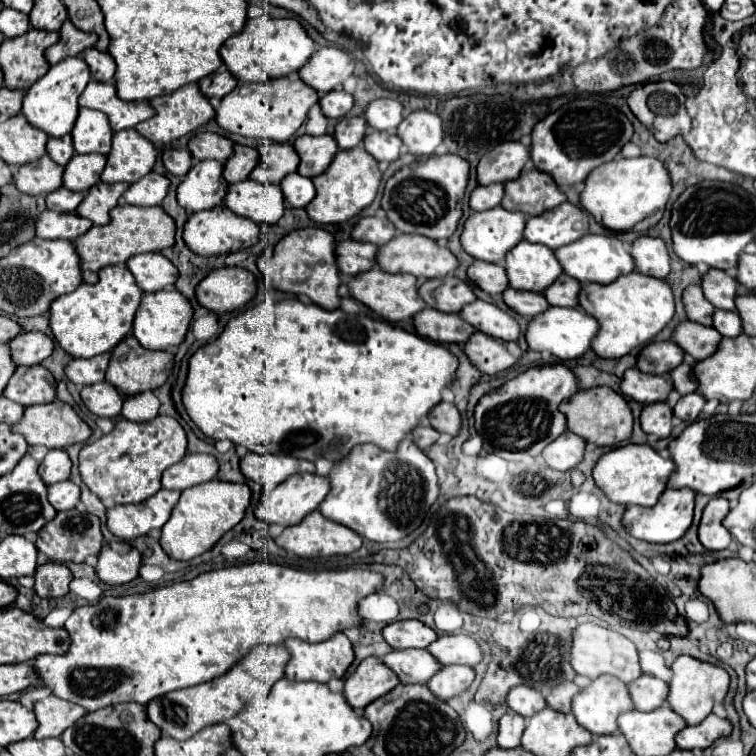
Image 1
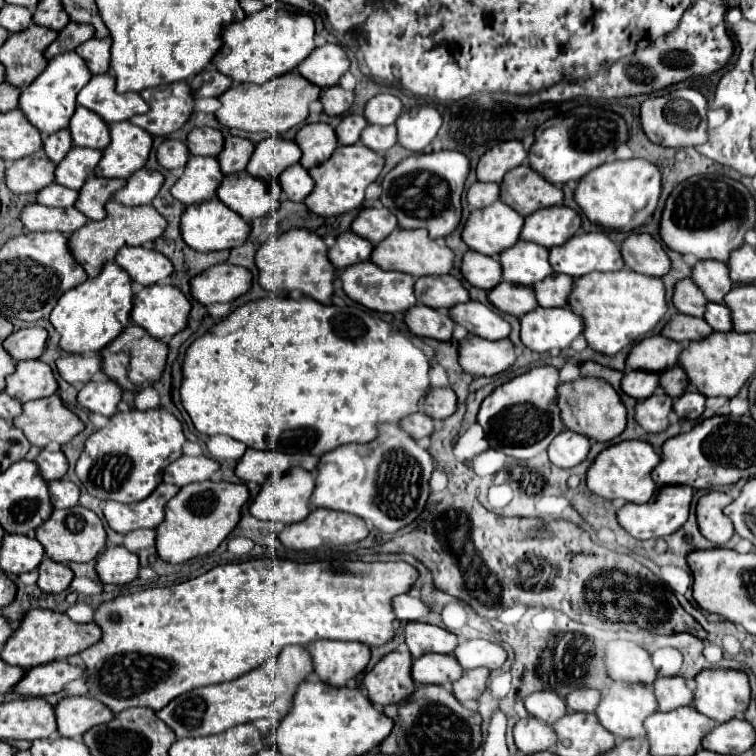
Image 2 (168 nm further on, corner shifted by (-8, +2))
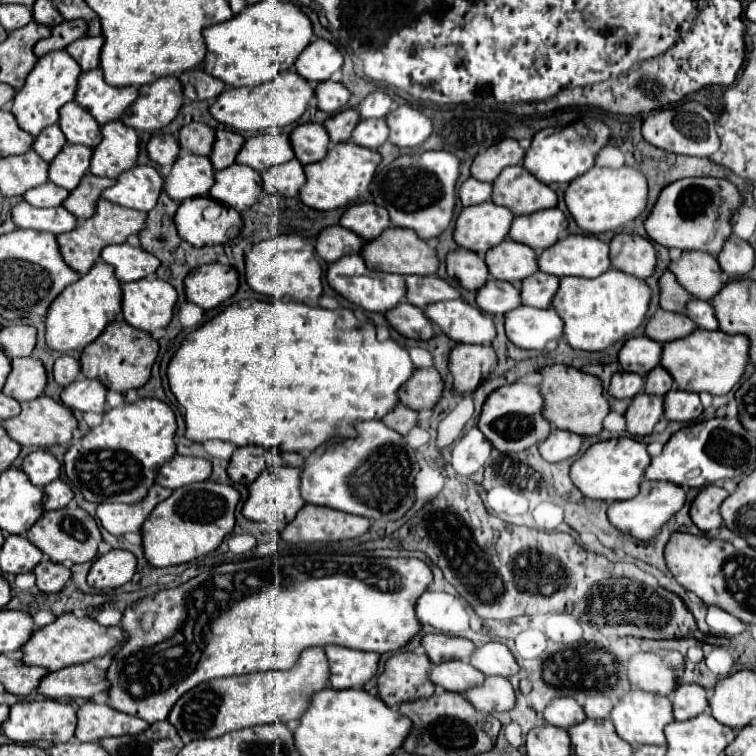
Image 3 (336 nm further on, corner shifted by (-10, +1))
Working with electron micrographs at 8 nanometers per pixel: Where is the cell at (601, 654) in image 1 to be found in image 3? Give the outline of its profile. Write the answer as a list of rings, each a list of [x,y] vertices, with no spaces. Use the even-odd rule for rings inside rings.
[[[637,652],[629,658],[627,678],[631,686],[663,696],[669,696],[677,686],[675,672],[667,668],[657,654],[651,652]]]

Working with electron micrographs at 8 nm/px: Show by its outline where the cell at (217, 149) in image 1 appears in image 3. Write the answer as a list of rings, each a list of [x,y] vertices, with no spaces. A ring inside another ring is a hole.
[[[191,122],[179,130],[179,144],[193,154],[209,156],[215,142],[215,130],[201,122]]]

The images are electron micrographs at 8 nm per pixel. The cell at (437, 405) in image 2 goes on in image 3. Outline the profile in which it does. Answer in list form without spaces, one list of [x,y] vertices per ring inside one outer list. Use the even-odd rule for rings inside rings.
[[[419,368],[399,396],[407,408],[431,410],[443,396],[443,380],[435,368]]]

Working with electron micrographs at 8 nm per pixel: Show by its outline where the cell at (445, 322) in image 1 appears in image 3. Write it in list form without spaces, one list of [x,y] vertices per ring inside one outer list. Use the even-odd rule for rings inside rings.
[[[403,302],[399,308],[387,312],[391,326],[413,340],[431,340],[435,336],[433,322],[425,316],[425,312],[409,302]]]

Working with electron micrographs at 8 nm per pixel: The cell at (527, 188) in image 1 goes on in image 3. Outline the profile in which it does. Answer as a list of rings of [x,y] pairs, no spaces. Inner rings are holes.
[[[511,166],[505,168],[499,180],[493,182],[493,202],[509,208],[515,216],[523,216],[555,208],[557,194],[523,166]]]

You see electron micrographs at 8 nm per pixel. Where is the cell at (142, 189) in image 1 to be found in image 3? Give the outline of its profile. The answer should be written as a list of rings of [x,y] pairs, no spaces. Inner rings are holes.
[[[135,166],[117,178],[117,184],[101,196],[113,204],[149,212],[159,198],[163,180],[153,166]]]

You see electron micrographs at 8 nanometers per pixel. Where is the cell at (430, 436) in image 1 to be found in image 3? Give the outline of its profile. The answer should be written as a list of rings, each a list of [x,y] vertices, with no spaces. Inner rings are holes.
[[[399,404],[399,408],[395,408],[395,412],[391,412],[391,416],[385,416],[383,422],[389,428],[393,428],[395,432],[399,432],[399,434],[405,436],[405,434],[409,434],[409,430],[413,430],[417,426],[419,414],[415,410],[411,410],[411,408]]]

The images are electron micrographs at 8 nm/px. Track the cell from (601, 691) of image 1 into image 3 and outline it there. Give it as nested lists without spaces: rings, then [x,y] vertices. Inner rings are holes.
[[[631,690],[611,710],[611,722],[615,724],[617,734],[629,742],[631,746],[635,744],[665,744],[663,728],[673,720],[671,712],[671,700],[661,694],[651,694],[643,690]]]

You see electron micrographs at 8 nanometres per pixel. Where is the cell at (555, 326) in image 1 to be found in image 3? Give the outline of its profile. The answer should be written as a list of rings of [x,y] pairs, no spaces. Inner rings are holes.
[[[519,306],[515,308],[515,312],[509,312],[505,316],[505,330],[507,330],[507,338],[525,350],[545,350],[547,342],[551,340],[561,340],[563,338],[563,320],[561,316],[555,312],[555,308],[531,308],[531,306]]]

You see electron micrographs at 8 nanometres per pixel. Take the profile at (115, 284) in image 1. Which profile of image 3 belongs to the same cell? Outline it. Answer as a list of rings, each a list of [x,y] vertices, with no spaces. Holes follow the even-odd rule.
[[[97,262],[85,276],[81,276],[75,284],[67,286],[49,306],[45,316],[47,326],[47,344],[53,350],[69,352],[83,350],[87,344],[99,338],[99,334],[121,314],[123,290],[121,282],[115,276],[115,268],[107,262]]]

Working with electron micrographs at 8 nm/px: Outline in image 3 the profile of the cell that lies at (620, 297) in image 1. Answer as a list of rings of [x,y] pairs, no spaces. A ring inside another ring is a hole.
[[[611,268],[607,274],[583,280],[561,278],[553,306],[565,322],[565,338],[571,348],[585,352],[601,352],[619,340],[629,338],[645,320],[651,302],[651,288],[645,280]]]

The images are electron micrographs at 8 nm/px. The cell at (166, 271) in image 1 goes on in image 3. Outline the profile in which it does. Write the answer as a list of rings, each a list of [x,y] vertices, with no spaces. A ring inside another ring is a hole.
[[[131,244],[107,246],[101,252],[101,258],[115,268],[115,274],[121,282],[143,280],[147,276],[153,276],[159,268],[159,260],[155,260],[155,256]]]

